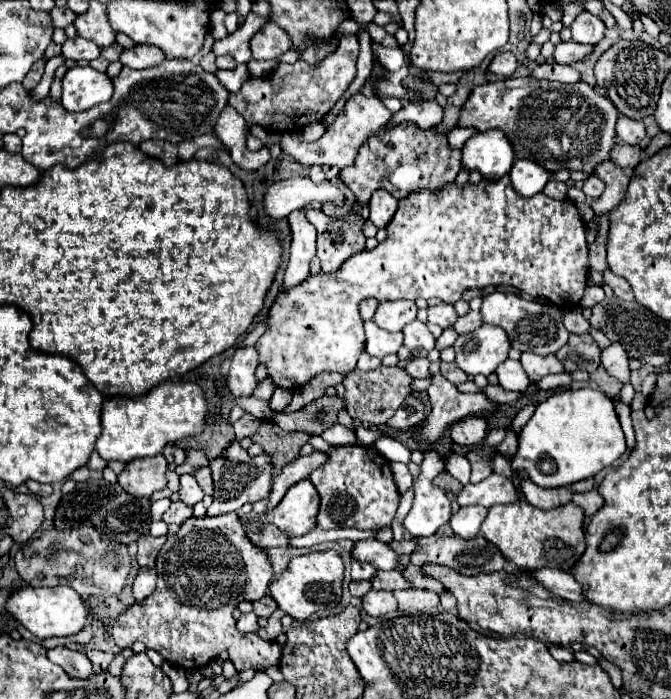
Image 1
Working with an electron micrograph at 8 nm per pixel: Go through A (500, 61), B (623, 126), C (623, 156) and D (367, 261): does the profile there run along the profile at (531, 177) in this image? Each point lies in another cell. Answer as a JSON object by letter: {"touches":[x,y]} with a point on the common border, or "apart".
{"A":"apart","B":"apart","C":"apart","D":{"touches":[520,193]}}

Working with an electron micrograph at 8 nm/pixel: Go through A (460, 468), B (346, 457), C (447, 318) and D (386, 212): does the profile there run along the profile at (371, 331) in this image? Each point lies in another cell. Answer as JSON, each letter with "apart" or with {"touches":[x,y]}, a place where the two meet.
{"A":"apart","B":"apart","C":"apart","D":"apart"}

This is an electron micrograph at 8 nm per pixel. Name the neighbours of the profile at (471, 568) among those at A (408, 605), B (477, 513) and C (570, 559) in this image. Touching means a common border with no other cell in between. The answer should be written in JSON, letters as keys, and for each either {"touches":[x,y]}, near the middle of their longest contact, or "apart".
{"A":{"touches":[426,589]},"B":{"touches":[460,535]},"C":{"touches":[494,545]}}

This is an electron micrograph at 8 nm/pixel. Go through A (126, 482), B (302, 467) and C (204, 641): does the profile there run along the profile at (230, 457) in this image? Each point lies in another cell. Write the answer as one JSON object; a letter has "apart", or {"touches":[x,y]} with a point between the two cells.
{"A":"apart","B":{"touches":[271,485]},"C":{"touches":[222,514]}}

